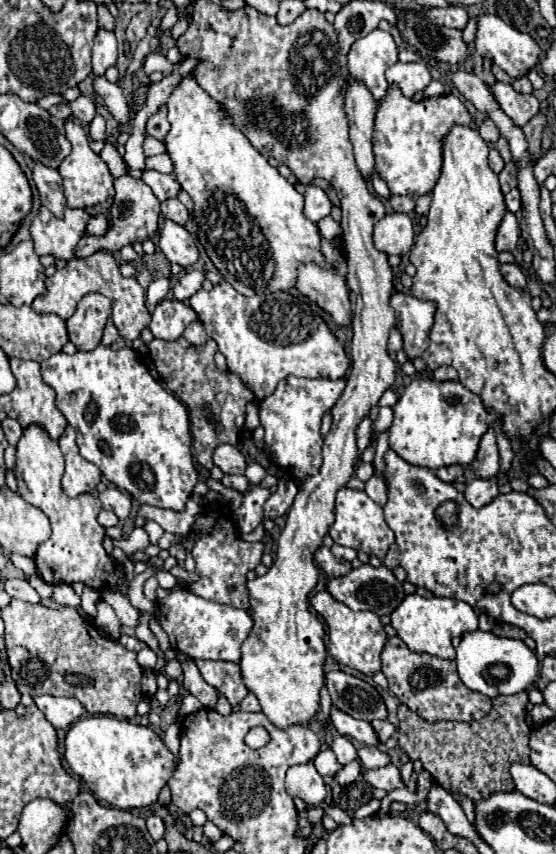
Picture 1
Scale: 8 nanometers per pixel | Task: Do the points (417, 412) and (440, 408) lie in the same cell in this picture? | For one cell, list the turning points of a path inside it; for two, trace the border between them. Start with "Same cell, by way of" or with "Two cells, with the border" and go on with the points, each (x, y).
Same cell, by way of (428, 407)

